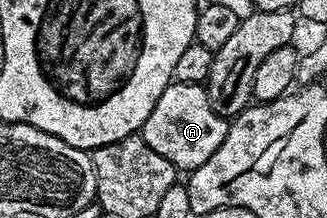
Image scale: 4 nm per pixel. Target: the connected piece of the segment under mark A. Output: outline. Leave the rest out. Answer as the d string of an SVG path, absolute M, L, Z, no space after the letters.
M174 81L167 89L163 89L163 97L155 101L155 109L151 109L151 117L147 117L139 134L143 141L147 141L147 145L151 145L151 149L155 149L155 153L167 157L167 161L171 161L174 167L182 172L192 173L196 167L203 165L203 161L207 161L207 157L211 157L211 153L215 153L215 149L219 149L219 145L223 145L223 137L227 137L229 124L230 120L226 116L215 113L208 90L202 84L187 85Z

